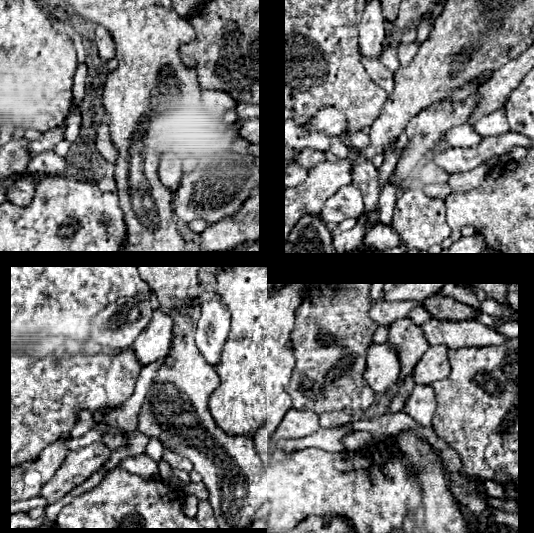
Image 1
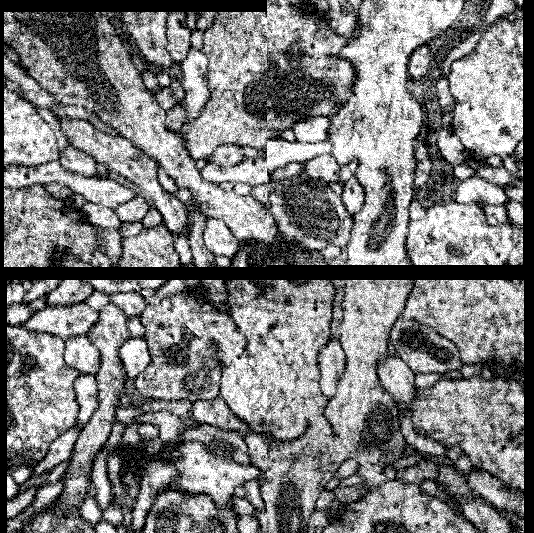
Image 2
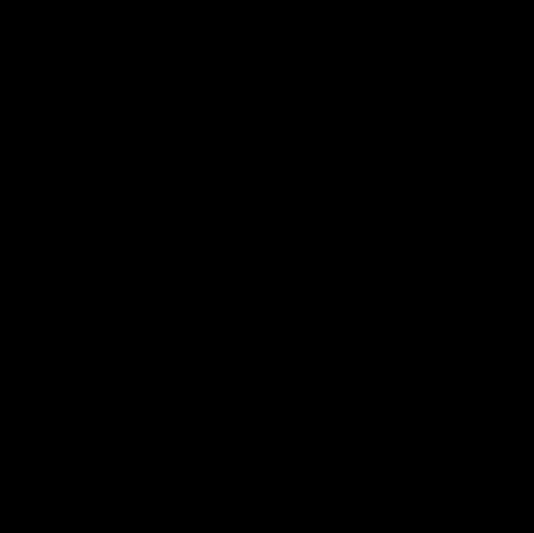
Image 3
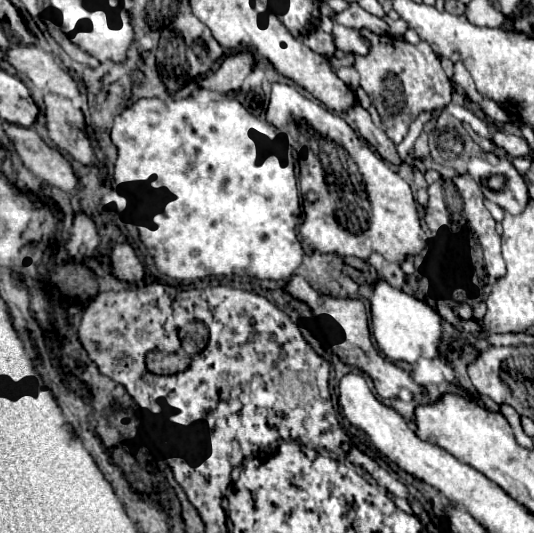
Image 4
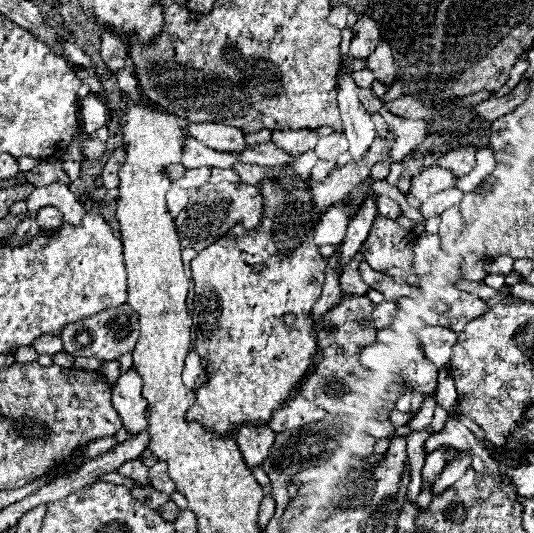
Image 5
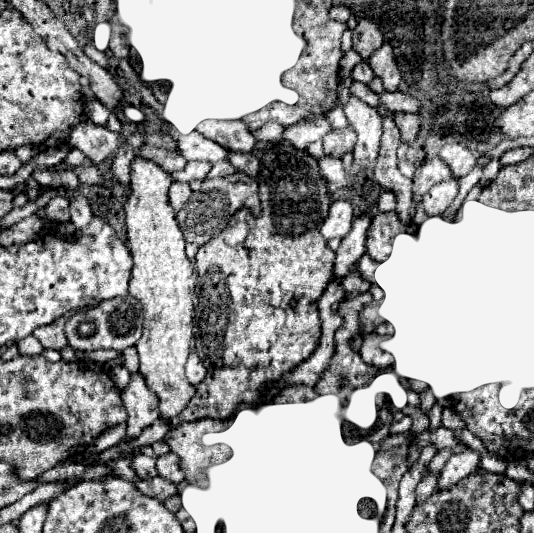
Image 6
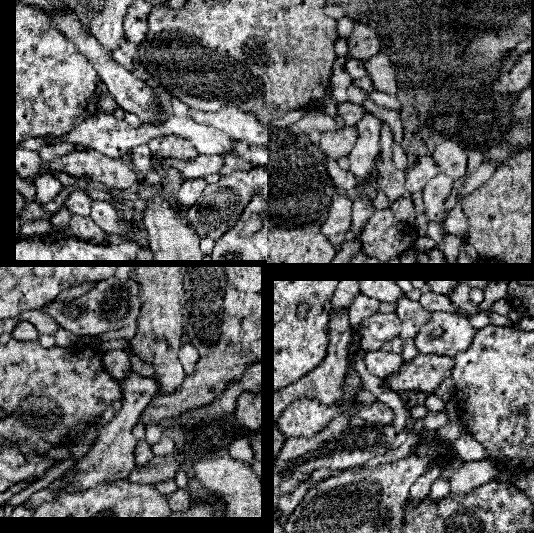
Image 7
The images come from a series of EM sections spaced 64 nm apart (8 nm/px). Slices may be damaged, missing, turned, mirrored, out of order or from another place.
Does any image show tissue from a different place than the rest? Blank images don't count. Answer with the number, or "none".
4

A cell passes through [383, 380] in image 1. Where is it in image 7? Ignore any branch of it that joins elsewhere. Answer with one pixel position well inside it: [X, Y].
[383, 365]

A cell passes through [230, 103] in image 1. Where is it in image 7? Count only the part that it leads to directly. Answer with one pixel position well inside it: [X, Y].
[240, 126]

